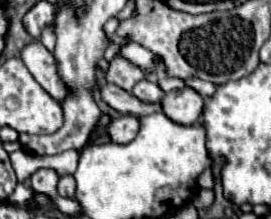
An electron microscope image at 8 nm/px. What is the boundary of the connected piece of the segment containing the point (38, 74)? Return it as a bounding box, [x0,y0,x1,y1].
[21,40,65,100]

